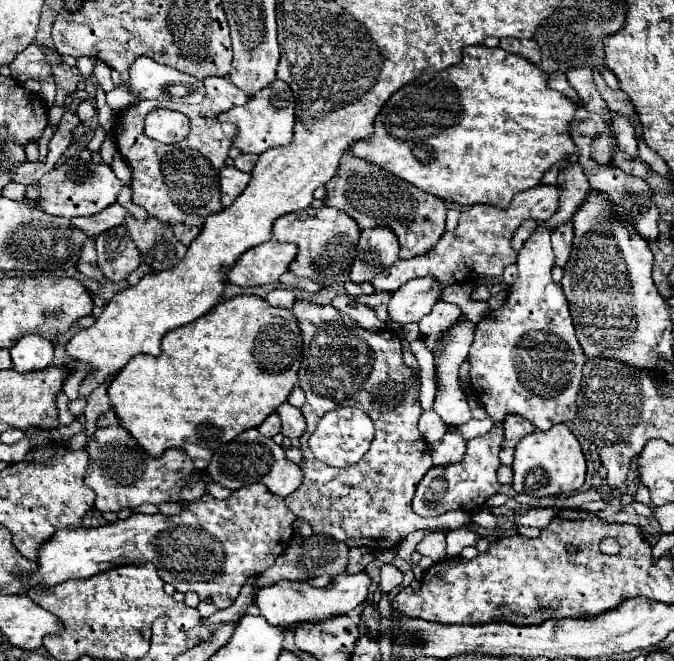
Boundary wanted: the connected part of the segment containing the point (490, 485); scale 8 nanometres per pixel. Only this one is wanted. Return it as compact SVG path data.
M492 426L492 430L480 438L468 440L468 450L462 462L444 468L430 468L426 478L418 484L418 490L412 500L412 510L420 516L440 516L450 510L466 510L478 512L484 502L500 490L500 482L496 480L496 470L500 466L498 452L502 450L504 430L502 426Z

